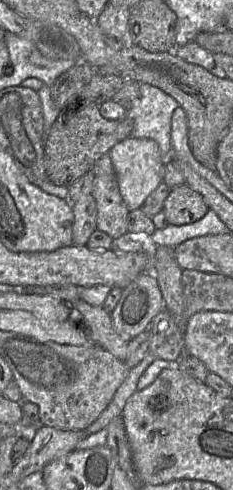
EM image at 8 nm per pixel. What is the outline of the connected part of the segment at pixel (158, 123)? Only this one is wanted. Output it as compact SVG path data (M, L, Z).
M140 83L140 94L134 106L127 110L133 120L131 136L152 139L159 145L165 161L171 159L171 120L178 102L163 90Z

